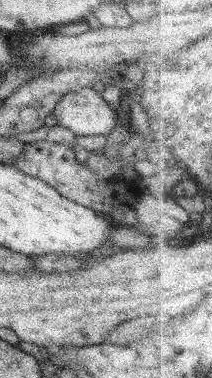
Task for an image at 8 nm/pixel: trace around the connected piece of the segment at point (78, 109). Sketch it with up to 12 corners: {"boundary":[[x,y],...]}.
{"boundary":[[94,87],[54,109],[76,136],[107,136],[123,113]]}

